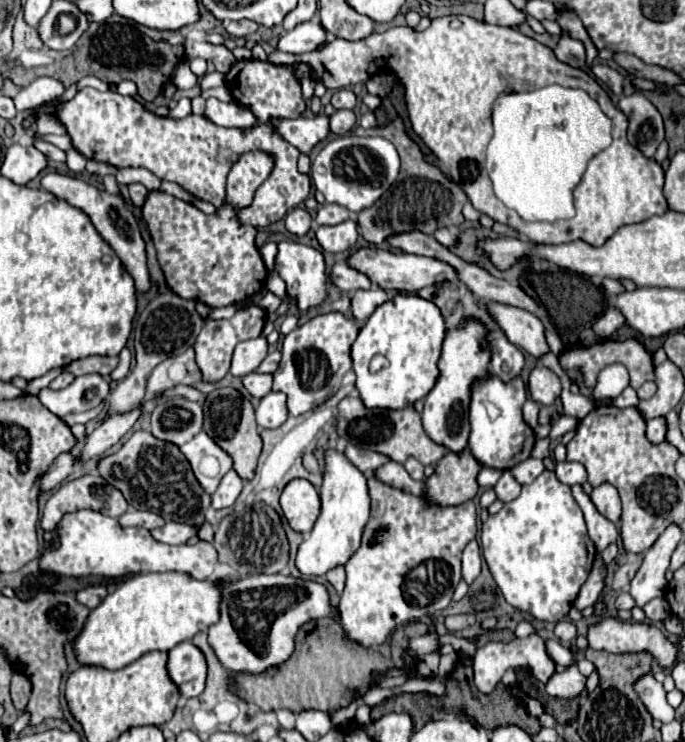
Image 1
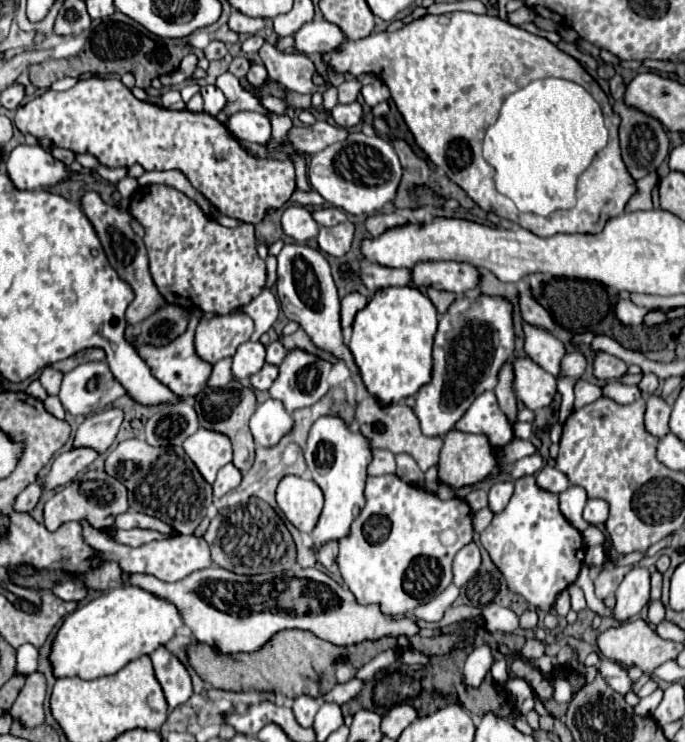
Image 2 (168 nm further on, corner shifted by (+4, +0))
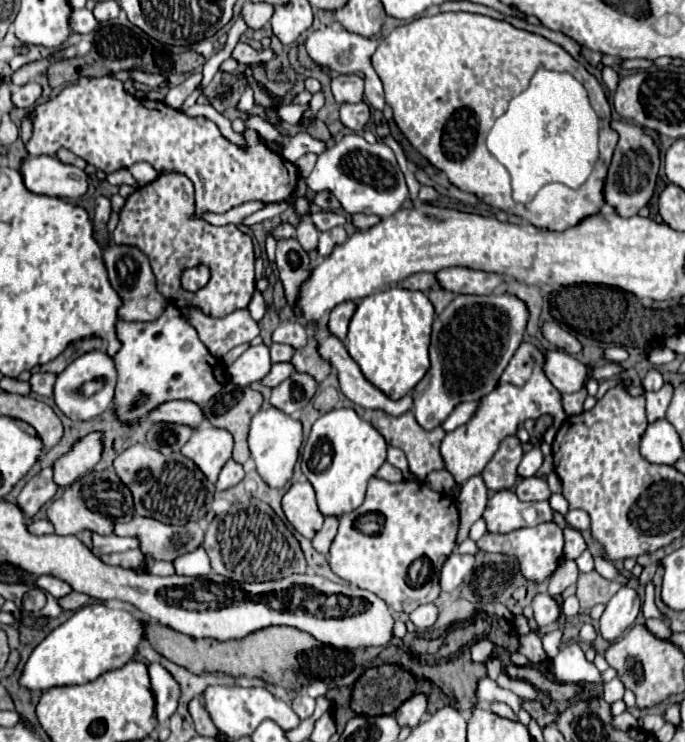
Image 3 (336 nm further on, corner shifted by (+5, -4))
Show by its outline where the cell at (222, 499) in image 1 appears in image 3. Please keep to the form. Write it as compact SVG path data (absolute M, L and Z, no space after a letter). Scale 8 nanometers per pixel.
M230 459L222 471L220 471L220 477L216 481L216 489L218 491L224 491L224 489L230 489L234 487L236 483L240 483L244 479L244 467L240 463L236 463L234 459Z

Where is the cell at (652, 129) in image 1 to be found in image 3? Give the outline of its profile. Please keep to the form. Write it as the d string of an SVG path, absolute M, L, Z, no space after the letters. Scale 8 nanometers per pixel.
M618 119L612 121L612 129L620 135L606 181L604 181L604 201L614 207L614 211L620 217L632 217L638 215L638 211L642 207L648 205L652 193L654 193L654 185L656 185L656 177L658 177L658 167L660 167L660 155L658 155L658 147L652 141L652 137L648 137L640 125Z

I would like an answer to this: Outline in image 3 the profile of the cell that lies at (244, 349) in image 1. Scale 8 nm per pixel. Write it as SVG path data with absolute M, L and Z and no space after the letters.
M262 343L258 347L250 347L244 351L230 367L228 367L228 379L236 385L250 385L254 381L262 381L264 375L268 375L272 363L270 363L270 351Z

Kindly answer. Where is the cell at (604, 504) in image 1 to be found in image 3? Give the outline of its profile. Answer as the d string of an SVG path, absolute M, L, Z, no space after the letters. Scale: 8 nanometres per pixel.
M580 509L568 511L568 513L564 515L564 519L566 519L566 523L568 523L570 527L574 527L574 529L578 529L578 531L586 531L586 529L590 527L588 515L586 515L584 511L580 511Z

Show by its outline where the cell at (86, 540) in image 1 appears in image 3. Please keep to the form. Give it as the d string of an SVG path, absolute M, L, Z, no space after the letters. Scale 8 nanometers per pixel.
M198 547L194 553L186 553L174 561L178 575L194 575L204 577L210 573L210 559L202 547Z

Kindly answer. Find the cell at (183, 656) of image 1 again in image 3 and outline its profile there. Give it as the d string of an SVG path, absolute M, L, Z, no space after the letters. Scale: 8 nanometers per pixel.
M152 663L152 665L148 665L148 671L150 671L150 685L152 685L154 701L156 701L158 725L162 725L176 711L178 697L180 697L180 687L162 665Z

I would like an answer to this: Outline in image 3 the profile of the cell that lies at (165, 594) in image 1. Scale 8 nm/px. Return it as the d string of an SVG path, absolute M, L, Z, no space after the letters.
M102 603L84 605L68 621L58 625L28 657L20 685L30 691L46 691L64 685L84 685L106 671L120 669L136 655L144 639L144 625L126 609L110 609Z

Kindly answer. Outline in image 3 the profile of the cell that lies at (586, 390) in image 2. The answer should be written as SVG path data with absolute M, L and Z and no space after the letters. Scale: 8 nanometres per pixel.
M548 351L544 371L560 393L576 393L584 387L586 365L564 351Z

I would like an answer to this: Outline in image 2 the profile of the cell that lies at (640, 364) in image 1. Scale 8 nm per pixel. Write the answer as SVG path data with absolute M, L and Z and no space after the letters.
M599 351L593 359L593 377L599 381L615 381L627 373L627 363L621 359Z

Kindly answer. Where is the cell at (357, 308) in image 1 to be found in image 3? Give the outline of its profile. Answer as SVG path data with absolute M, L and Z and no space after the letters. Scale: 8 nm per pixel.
M348 301L348 303L336 305L336 307L330 311L330 315L328 315L328 331L330 331L334 337L338 337L340 341L346 339L348 323L350 323L354 311L356 311L356 305Z

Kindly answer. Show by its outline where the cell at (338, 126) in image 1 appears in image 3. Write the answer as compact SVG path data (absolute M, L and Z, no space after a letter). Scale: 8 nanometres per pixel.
M362 101L362 103L354 103L354 105L350 105L350 103L344 103L342 107L340 107L340 121L348 127L348 129L352 129L352 131L362 131L364 129L364 125L368 123L368 119L370 119L370 107Z

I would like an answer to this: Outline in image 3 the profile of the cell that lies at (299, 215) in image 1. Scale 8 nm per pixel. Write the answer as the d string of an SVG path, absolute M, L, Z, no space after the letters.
M304 219L298 223L296 237L300 245L304 247L304 251L314 251L318 245L318 229L314 227L310 219Z

